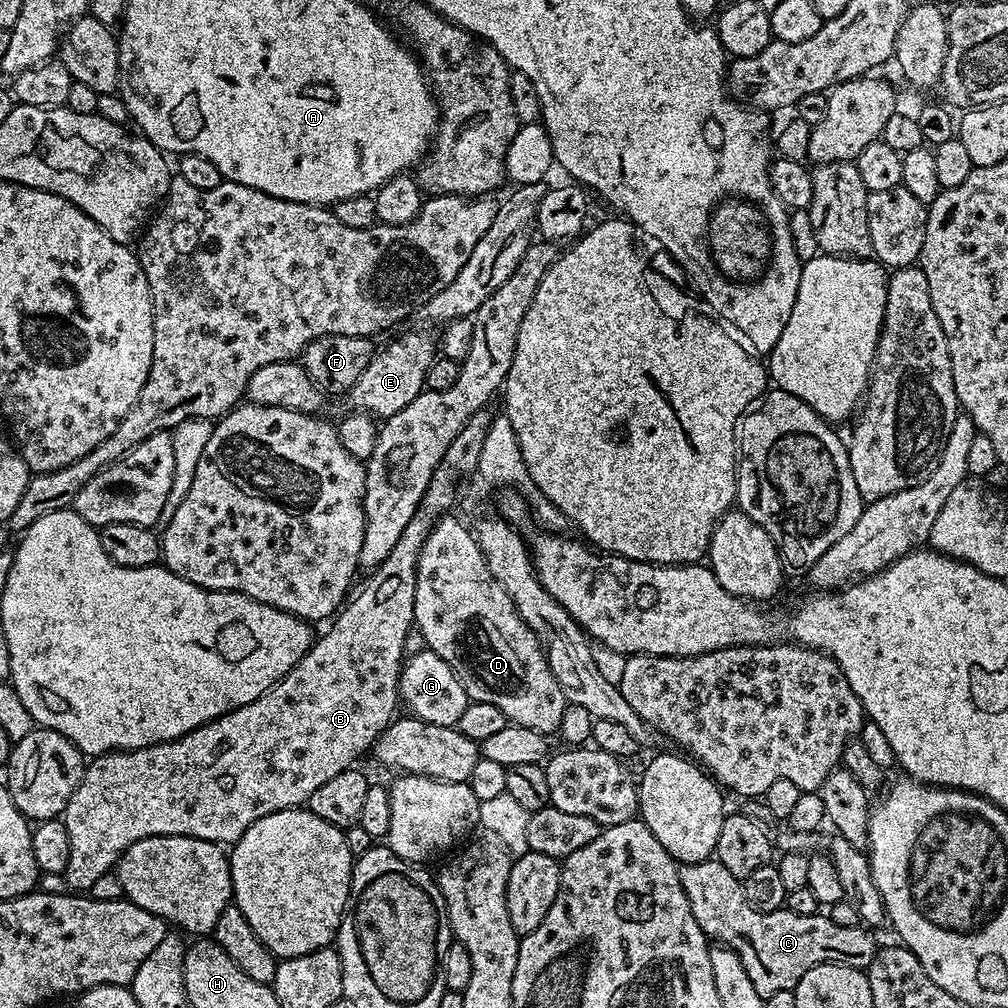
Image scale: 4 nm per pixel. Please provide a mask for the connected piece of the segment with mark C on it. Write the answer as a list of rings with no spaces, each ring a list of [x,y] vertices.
[[[715,858],[697,864],[683,865],[680,868],[680,881],[686,890],[694,922],[698,922],[698,926],[709,941],[724,944],[730,950],[734,950],[738,958],[742,958],[742,966],[746,966],[746,974],[750,974],[750,982],[754,982],[754,990],[758,990],[760,996],[767,998],[779,992],[791,992],[802,978],[802,974],[806,974],[806,970],[819,964],[836,964],[836,952],[840,952],[840,940],[824,936],[824,928],[820,928],[820,924],[828,921],[827,915],[817,914],[807,917],[787,910],[778,912],[754,910],[754,906],[746,902],[742,881],[734,874],[730,874],[730,870],[726,870],[726,866],[722,866]]]

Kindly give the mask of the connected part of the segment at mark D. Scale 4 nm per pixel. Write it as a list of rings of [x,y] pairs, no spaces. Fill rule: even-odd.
[[[449,514],[437,523],[424,549],[424,554],[420,557],[420,571],[416,581],[416,601],[414,602],[415,627],[418,629],[418,636],[420,632],[421,638],[428,643],[425,644],[427,651],[438,654],[438,658],[445,660],[456,671],[456,676],[464,683],[464,689],[469,701],[490,702],[490,706],[498,706],[498,710],[502,710],[502,714],[506,714],[508,721],[520,724],[523,728],[529,728],[535,732],[543,732],[545,734],[559,733],[566,701],[562,686],[558,686],[558,682],[550,670],[548,659],[544,653],[544,647],[541,646],[540,639],[536,637],[534,630],[530,630],[530,626],[526,626],[526,622],[522,622],[514,602],[510,602],[510,594],[506,594],[506,590],[500,585],[498,578],[494,578],[494,574],[490,574],[490,566],[486,566],[486,558],[478,546],[473,529],[469,525],[467,528],[462,521],[455,520],[454,517],[455,515]]]

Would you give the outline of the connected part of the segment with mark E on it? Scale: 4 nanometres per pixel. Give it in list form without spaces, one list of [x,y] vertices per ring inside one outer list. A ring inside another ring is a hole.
[[[412,332],[396,339],[386,351],[379,351],[348,393],[357,411],[385,420],[417,399],[425,389],[425,374],[438,356],[437,341]]]

